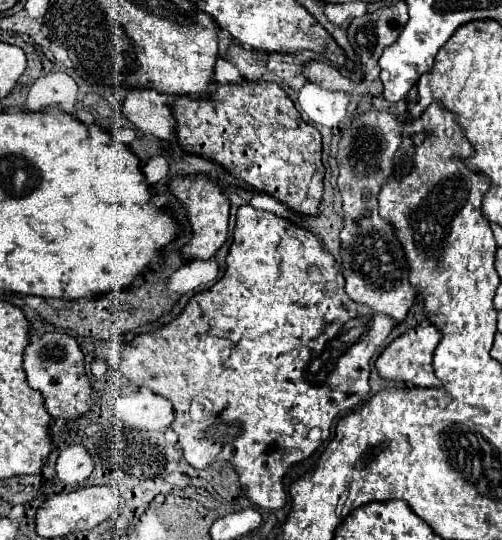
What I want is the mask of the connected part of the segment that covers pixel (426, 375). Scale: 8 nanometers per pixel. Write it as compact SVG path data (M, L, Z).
M426 324L426 326L416 326L408 332L404 332L402 336L398 336L382 354L380 358L376 360L376 370L382 378L388 378L388 380L400 380L400 382L410 382L414 386L428 386L428 388L438 388L442 386L442 382L436 378L434 370L432 370L432 352L434 348L438 346L442 338L442 332L432 326L432 324Z

